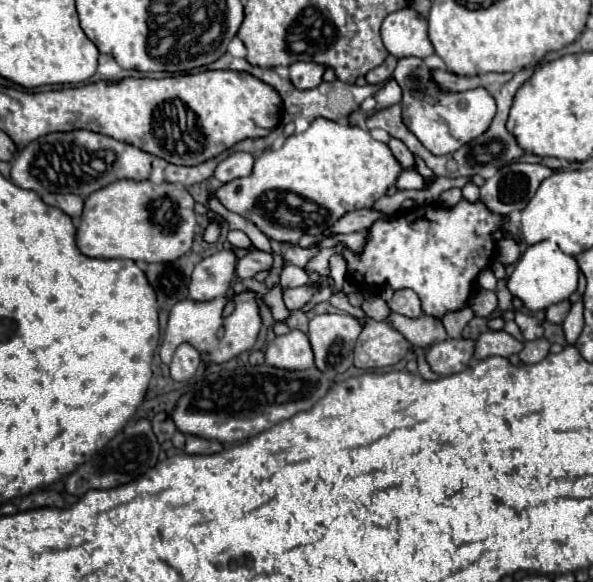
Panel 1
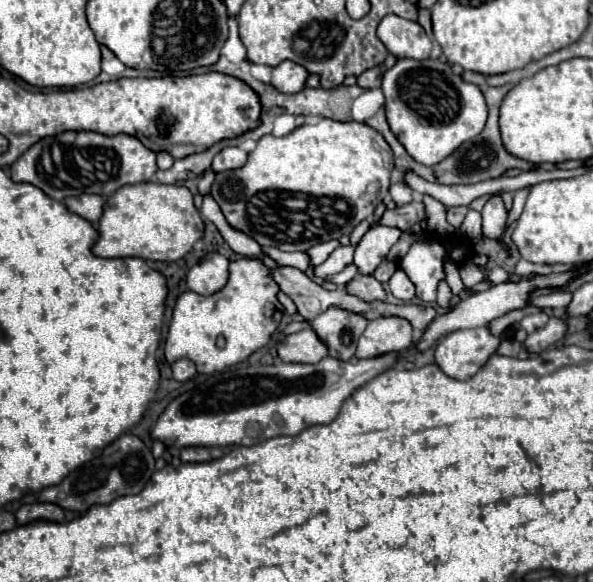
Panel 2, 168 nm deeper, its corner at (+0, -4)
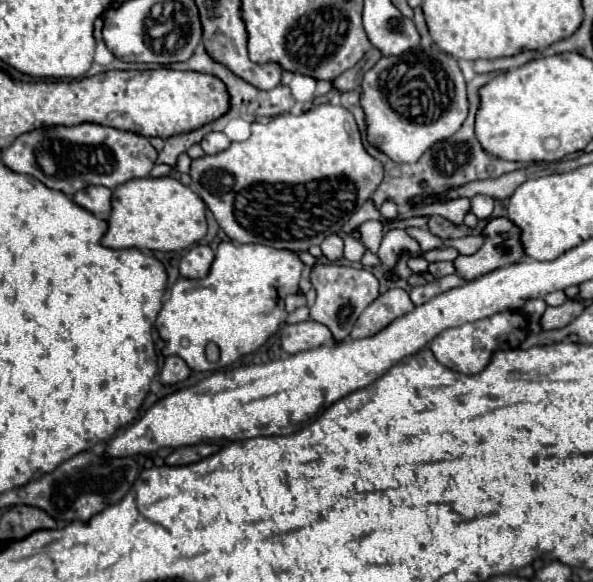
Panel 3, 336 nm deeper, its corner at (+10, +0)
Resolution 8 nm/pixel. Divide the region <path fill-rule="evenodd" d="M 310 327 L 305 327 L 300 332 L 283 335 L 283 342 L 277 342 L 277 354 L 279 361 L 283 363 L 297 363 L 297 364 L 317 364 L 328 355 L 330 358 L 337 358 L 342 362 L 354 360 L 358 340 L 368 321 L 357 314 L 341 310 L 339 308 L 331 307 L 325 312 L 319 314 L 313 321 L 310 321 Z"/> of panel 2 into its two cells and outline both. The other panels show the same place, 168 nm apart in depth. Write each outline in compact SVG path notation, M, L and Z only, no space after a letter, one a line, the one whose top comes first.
M331 307L309 323L319 341L327 347L329 357L348 362L354 360L358 340L368 321L357 314Z
M305 327L300 332L283 335L283 342L277 342L279 361L283 363L317 364L328 356L327 347L311 327Z

